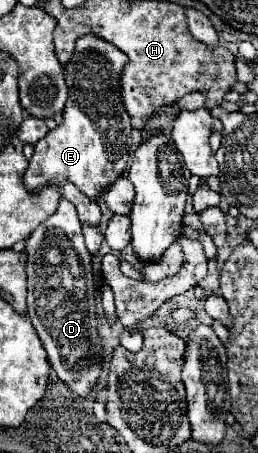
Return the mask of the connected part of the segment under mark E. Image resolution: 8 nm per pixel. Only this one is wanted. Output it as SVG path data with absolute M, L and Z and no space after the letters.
M93 33L77 39L73 57L65 63L69 97L63 109L63 121L35 143L35 153L23 175L29 191L37 191L45 183L61 185L69 179L87 197L97 199L103 187L125 173L133 129L121 97L121 73L127 61L123 51Z

